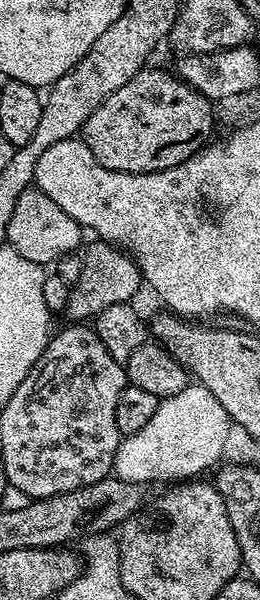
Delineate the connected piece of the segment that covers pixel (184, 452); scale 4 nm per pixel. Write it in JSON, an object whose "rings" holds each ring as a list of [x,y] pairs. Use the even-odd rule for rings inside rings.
{"rings":[[[189,383],[178,395],[161,400],[158,411],[154,411],[142,431],[134,431],[134,435],[121,440],[112,464],[115,476],[145,487],[151,486],[151,481],[183,483],[199,478],[221,460],[228,445],[228,432],[233,429],[226,407],[206,387]]]}

